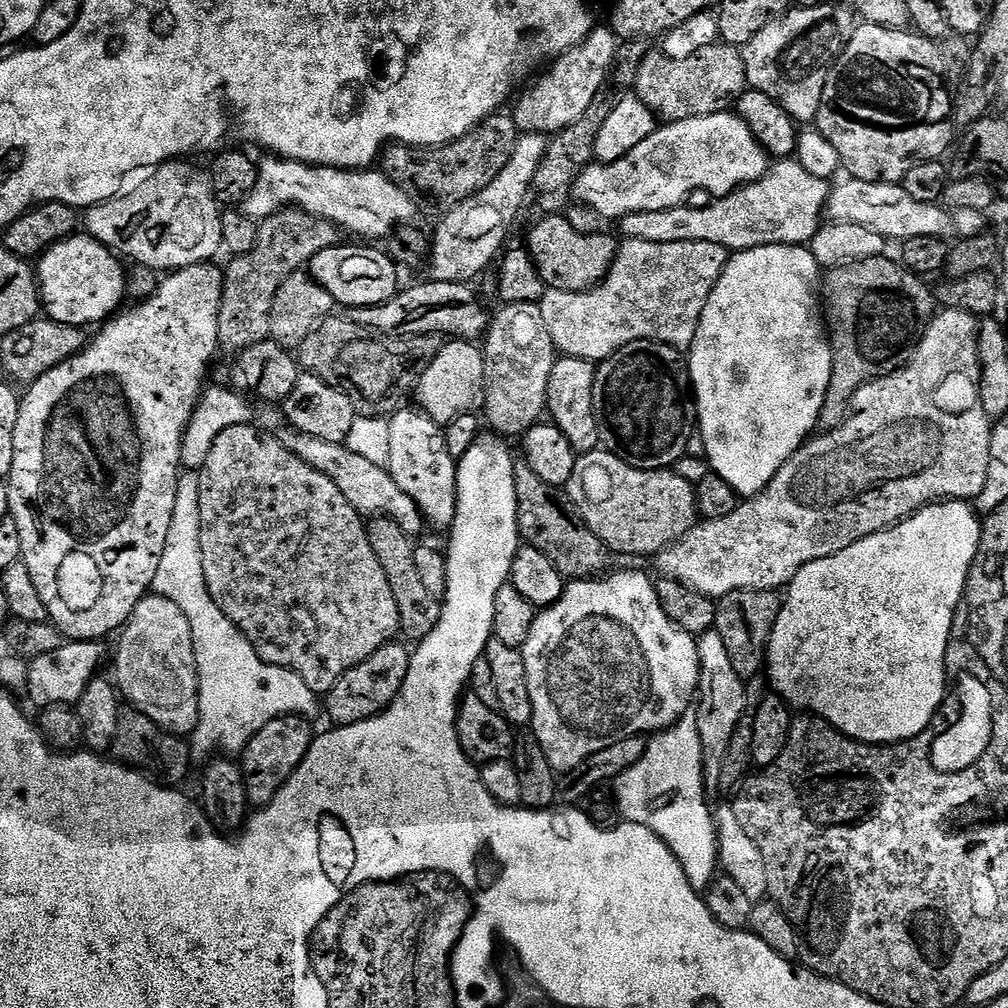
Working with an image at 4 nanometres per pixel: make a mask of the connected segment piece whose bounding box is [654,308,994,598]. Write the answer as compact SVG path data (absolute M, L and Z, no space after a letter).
M944 308L929 322L928 329L926 328L927 324L915 345L915 348L917 347L916 353L913 354L912 360L910 356L904 367L897 368L888 376L880 376L877 380L869 380L859 385L861 388L857 390L856 397L852 400L852 408L856 413L841 428L836 428L833 432L826 433L825 436L818 437L819 435L817 435L815 438L809 439L782 465L778 474L774 474L774 478L766 485L763 492L737 503L736 509L722 518L697 523L685 536L672 541L670 547L660 551L654 560L657 570L660 571L659 575L663 579L672 580L673 583L682 585L683 588L689 588L690 591L698 593L699 596L713 598L719 598L731 592L780 590L792 583L798 570L802 570L802 566L838 554L842 550L846 550L846 546L854 546L854 542L858 542L870 534L886 532L928 504L945 500L975 501L986 486L988 467L990 466L990 442L994 427L993 421L986 414L986 410L982 410L982 398L980 397L978 320L977 317L957 308Z

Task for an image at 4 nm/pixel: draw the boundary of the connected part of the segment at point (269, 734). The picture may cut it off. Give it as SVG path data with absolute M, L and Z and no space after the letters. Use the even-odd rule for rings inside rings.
M279 716L271 720L244 747L242 767L248 786L248 798L253 805L263 806L270 803L278 789L291 778L292 773L306 758L308 747L312 745L314 731L309 721L302 716ZM244 759L244 760L243 760Z

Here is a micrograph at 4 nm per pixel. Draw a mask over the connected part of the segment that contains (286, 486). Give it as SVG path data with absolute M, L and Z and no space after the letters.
M255 423L230 426L214 438L210 452L205 458L200 473L200 497L198 510L200 511L200 553L202 554L202 570L206 586L214 598L214 602L224 611L226 618L236 623L242 635L252 643L257 654L268 664L279 668L289 668L294 674L300 676L302 682L317 694L327 694L358 662L366 662L374 650L384 644L393 643L400 632L400 619L398 618L398 602L394 598L394 590L390 590L390 582L386 578L386 570L382 570L382 562L378 562L378 554L374 554L374 546L370 546L368 529L365 517L334 486L326 474L314 470L298 454L294 454L280 441L279 435L271 436L260 428L255 428Z

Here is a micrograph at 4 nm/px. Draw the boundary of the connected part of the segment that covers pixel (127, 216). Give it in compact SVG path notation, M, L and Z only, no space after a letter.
M169 162L153 168L133 192L125 191L111 200L92 205L82 216L83 227L84 224L88 227L85 228L87 235L111 248L113 253L129 256L130 261L154 268L160 274L171 274L195 264L215 261L216 251L221 251L224 239L220 229L222 208L216 203L209 173L199 172L194 165L184 163L188 162Z

